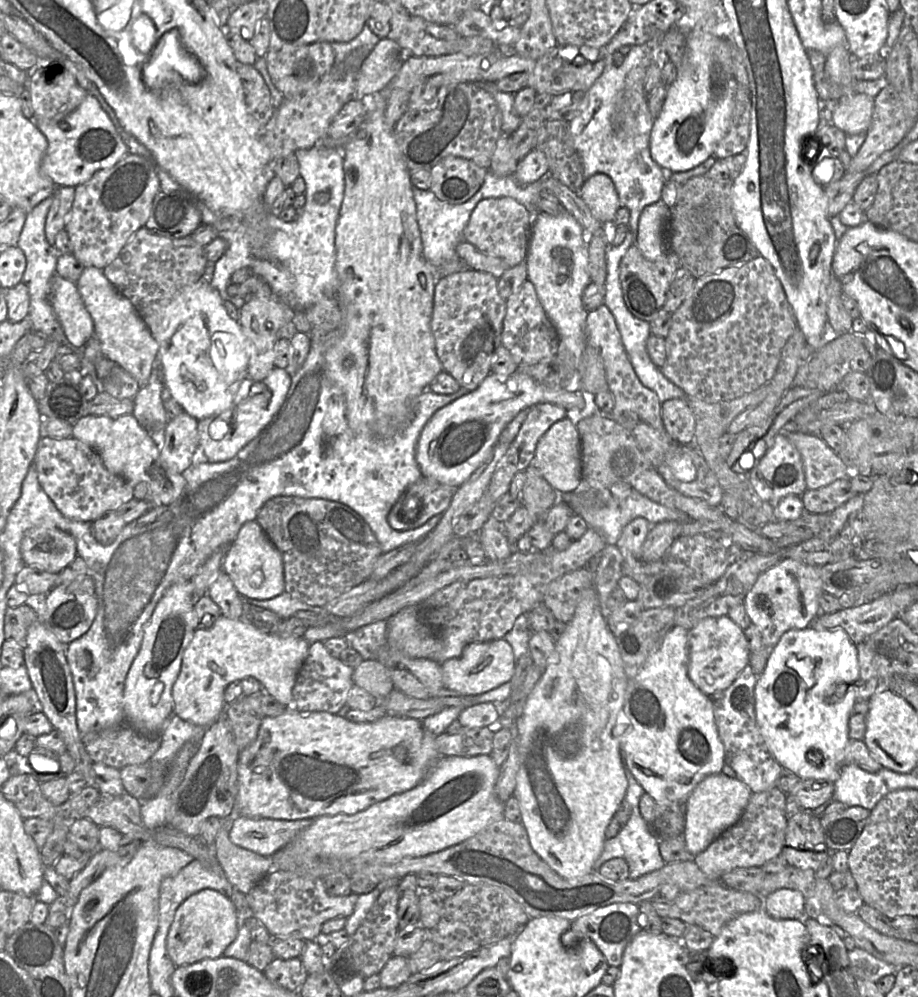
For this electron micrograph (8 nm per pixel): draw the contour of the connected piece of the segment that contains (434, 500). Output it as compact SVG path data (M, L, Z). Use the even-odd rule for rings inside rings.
M422 476L411 485L389 511L387 520L396 530L410 530L426 523L431 517L443 514L451 503L457 487L442 484Z

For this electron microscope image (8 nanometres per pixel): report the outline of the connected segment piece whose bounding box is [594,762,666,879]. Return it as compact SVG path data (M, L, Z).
M626 762L625 764L623 763L623 768L628 780L628 789L624 801L632 807L632 814L626 825L622 827L619 834L609 840L606 840L603 852L594 864L594 871L598 872L601 865L606 861L614 858L622 858L627 862L629 867L628 879L637 879L647 873L662 868L666 863L659 852L659 838L655 835L651 827L644 821L640 812L640 799L645 791L632 775L630 769L626 765Z

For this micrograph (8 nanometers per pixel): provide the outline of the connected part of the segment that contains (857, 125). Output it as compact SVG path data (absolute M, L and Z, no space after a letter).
M864 93L840 98L832 111L831 123L846 135L867 133L874 108L874 98Z

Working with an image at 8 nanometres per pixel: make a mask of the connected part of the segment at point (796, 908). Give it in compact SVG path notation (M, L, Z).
M778 889L763 900L763 908L774 919L798 919L804 914L805 897L797 890Z

